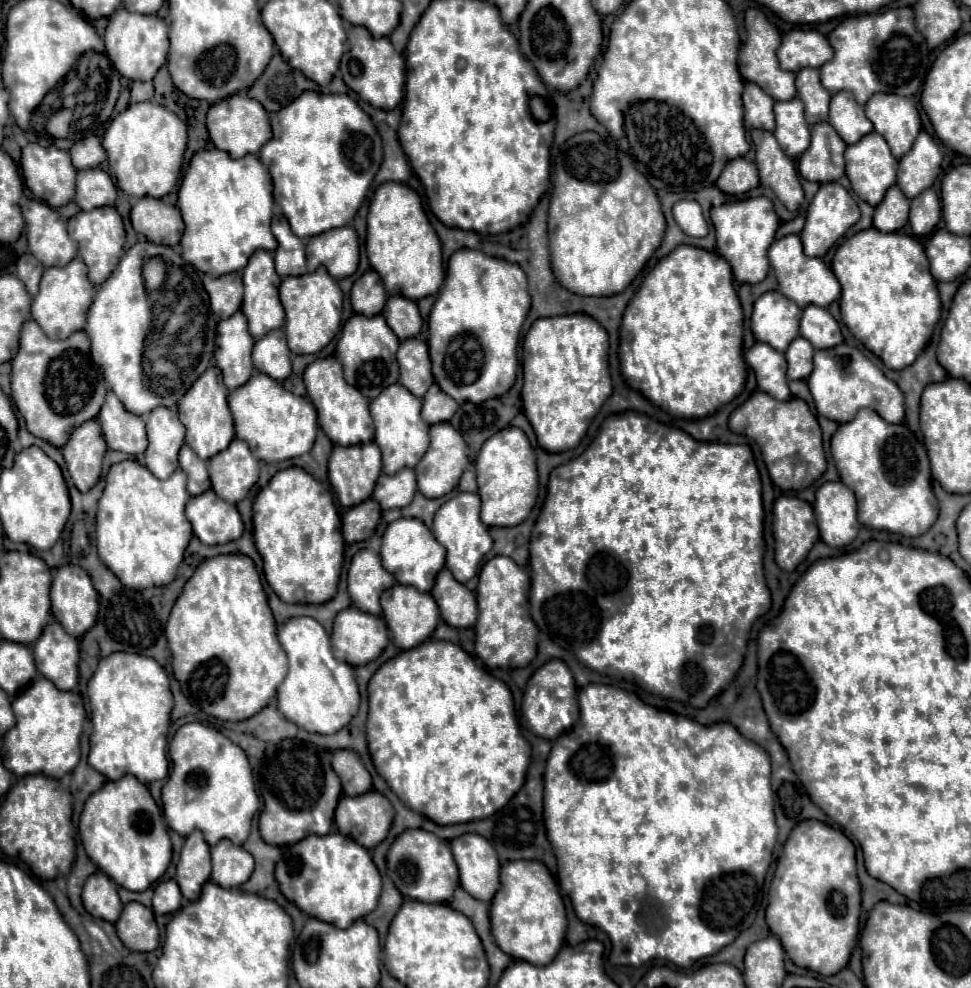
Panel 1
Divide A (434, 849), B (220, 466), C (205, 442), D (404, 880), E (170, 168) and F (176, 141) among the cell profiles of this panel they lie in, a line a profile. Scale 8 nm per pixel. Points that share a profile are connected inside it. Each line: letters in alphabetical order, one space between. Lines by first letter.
A D
B
C
E F

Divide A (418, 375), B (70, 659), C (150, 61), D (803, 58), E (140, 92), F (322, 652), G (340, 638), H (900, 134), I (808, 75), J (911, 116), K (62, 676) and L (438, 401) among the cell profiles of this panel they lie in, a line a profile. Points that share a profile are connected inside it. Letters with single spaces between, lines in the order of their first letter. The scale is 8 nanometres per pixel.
A
B K
C
D
E
F
G
H J
I
L

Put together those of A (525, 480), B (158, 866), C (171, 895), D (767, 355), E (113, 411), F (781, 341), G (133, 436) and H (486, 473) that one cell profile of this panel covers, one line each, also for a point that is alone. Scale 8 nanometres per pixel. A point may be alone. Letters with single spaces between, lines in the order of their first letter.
A H
B
C
D
E G
F

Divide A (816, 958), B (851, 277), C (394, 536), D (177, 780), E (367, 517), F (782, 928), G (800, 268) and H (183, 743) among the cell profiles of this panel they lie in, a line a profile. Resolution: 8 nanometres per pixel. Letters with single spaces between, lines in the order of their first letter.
A F
B
C
D H
E
G

